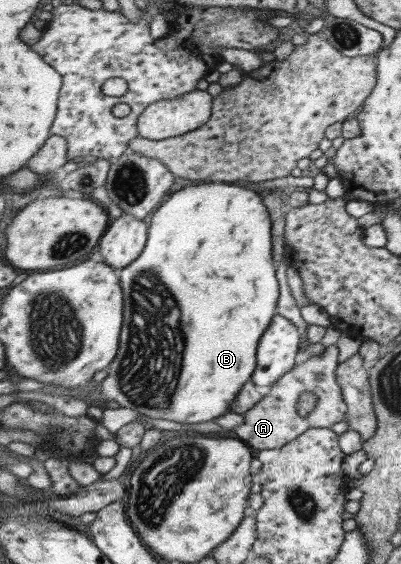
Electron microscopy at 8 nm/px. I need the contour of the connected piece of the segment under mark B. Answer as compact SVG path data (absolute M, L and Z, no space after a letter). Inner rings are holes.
M195 181L194 184L185 186L173 192L165 202L161 203L151 214L147 229L146 241L139 256L125 268L117 271L119 284L123 290L123 326L119 334L119 350L107 369L107 376L100 384L100 401L97 408L103 410L109 400L116 402L120 408L127 408L133 413L143 414L149 418L171 420L179 424L199 424L199 422L212 422L229 412L229 407L239 393L239 389L250 380L251 372L256 365L256 348L259 338L265 332L271 317L275 312L278 300L277 280L271 258L270 220L262 199L253 188L228 185L227 183L211 183Z

